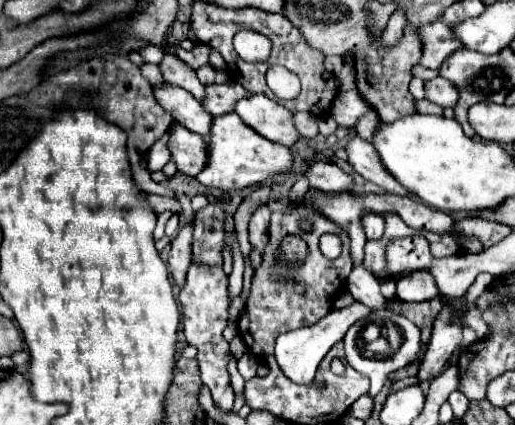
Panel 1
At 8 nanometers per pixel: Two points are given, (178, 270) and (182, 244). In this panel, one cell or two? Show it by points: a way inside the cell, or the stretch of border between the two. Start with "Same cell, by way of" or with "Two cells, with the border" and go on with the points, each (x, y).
Same cell, by way of (180, 263)

